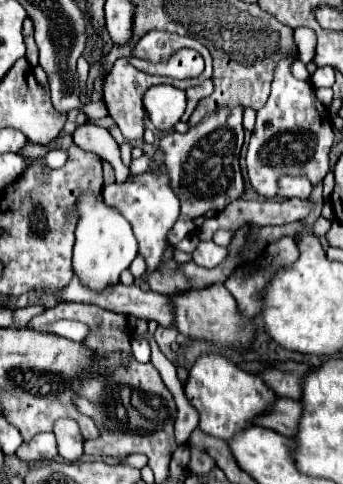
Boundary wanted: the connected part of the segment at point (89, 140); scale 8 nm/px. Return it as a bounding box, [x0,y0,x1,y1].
[73,125,129,181]

